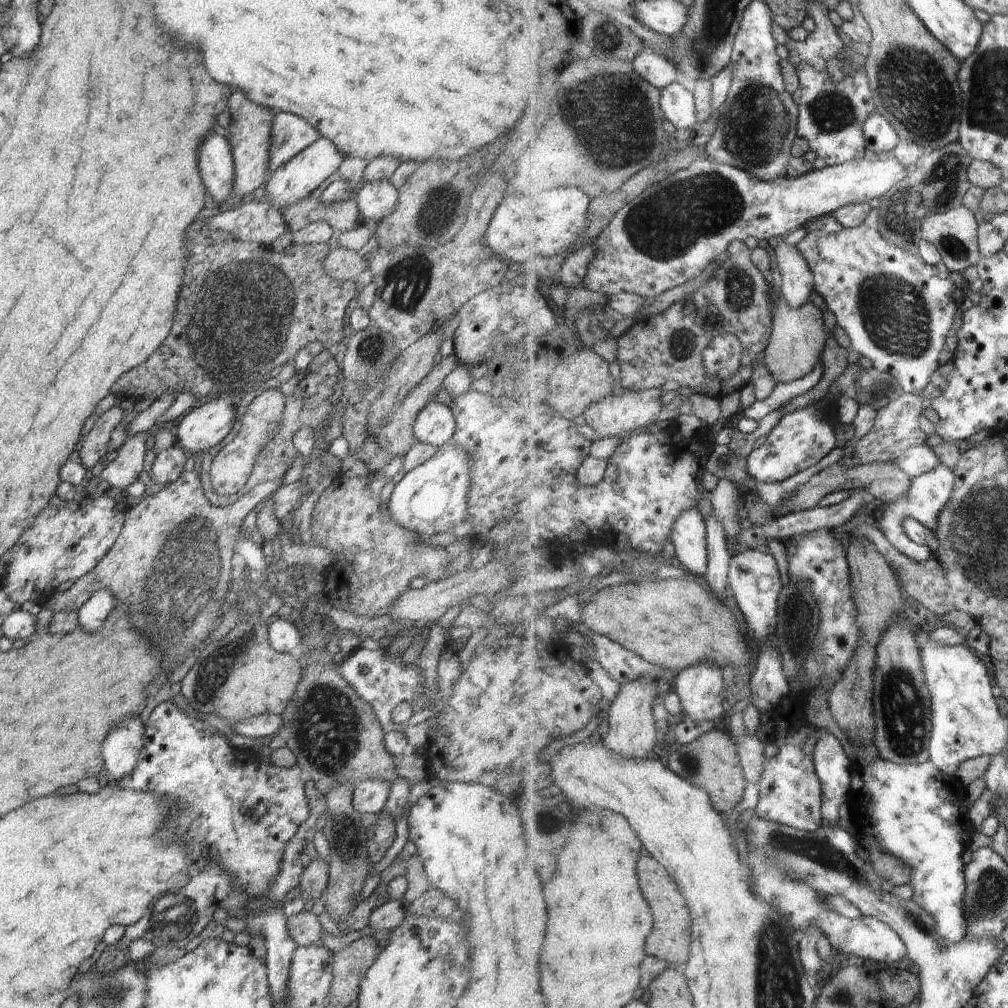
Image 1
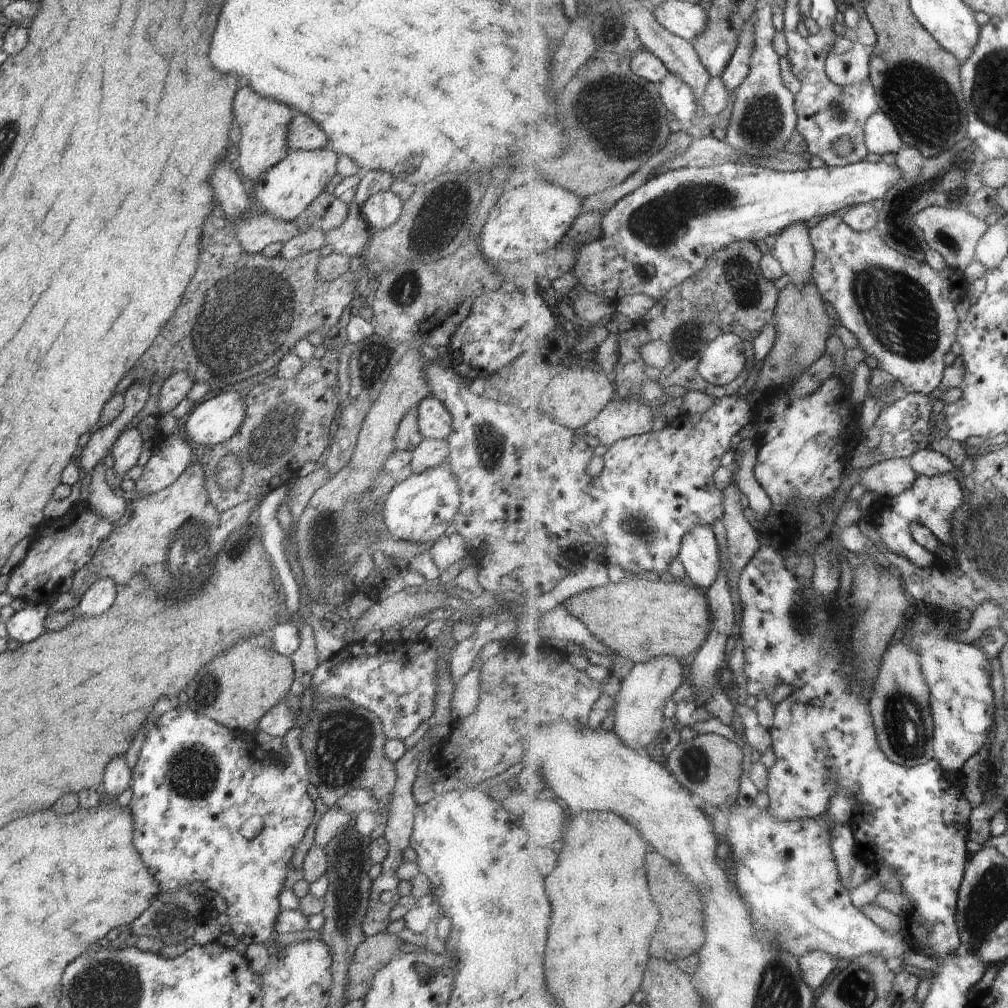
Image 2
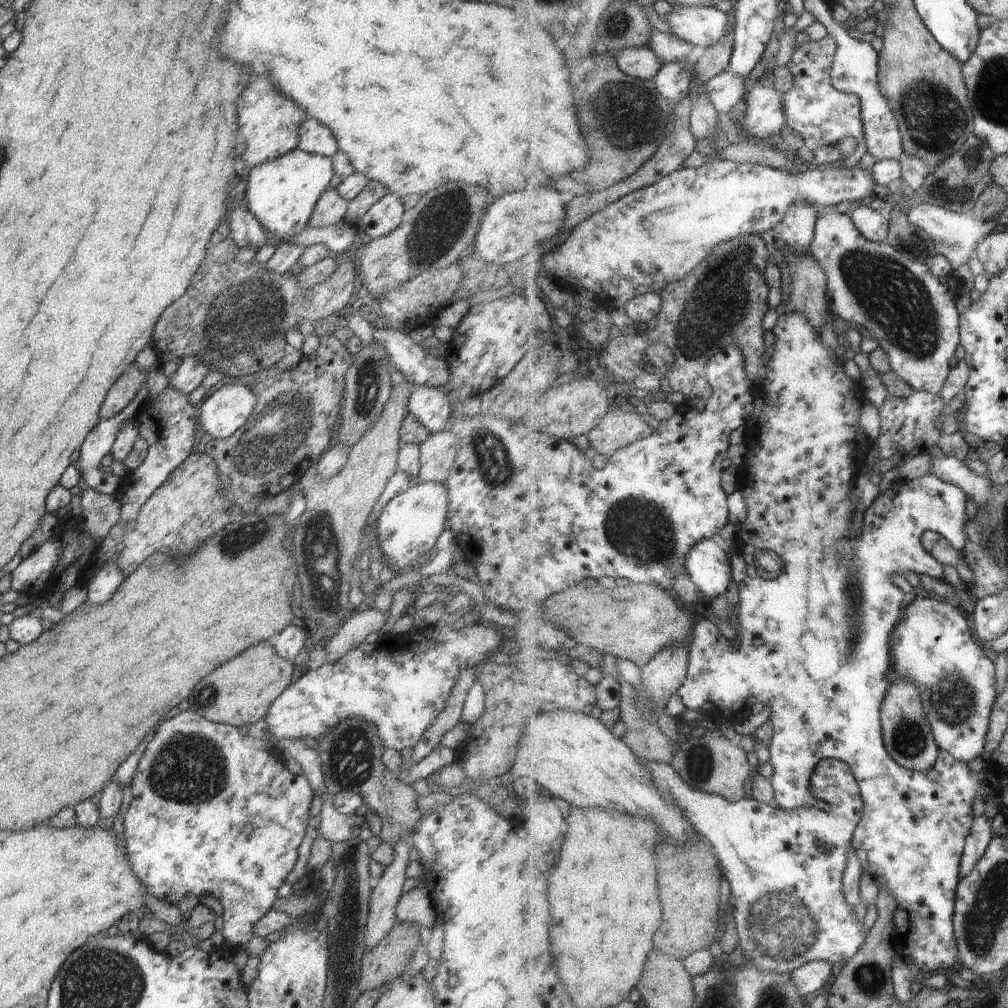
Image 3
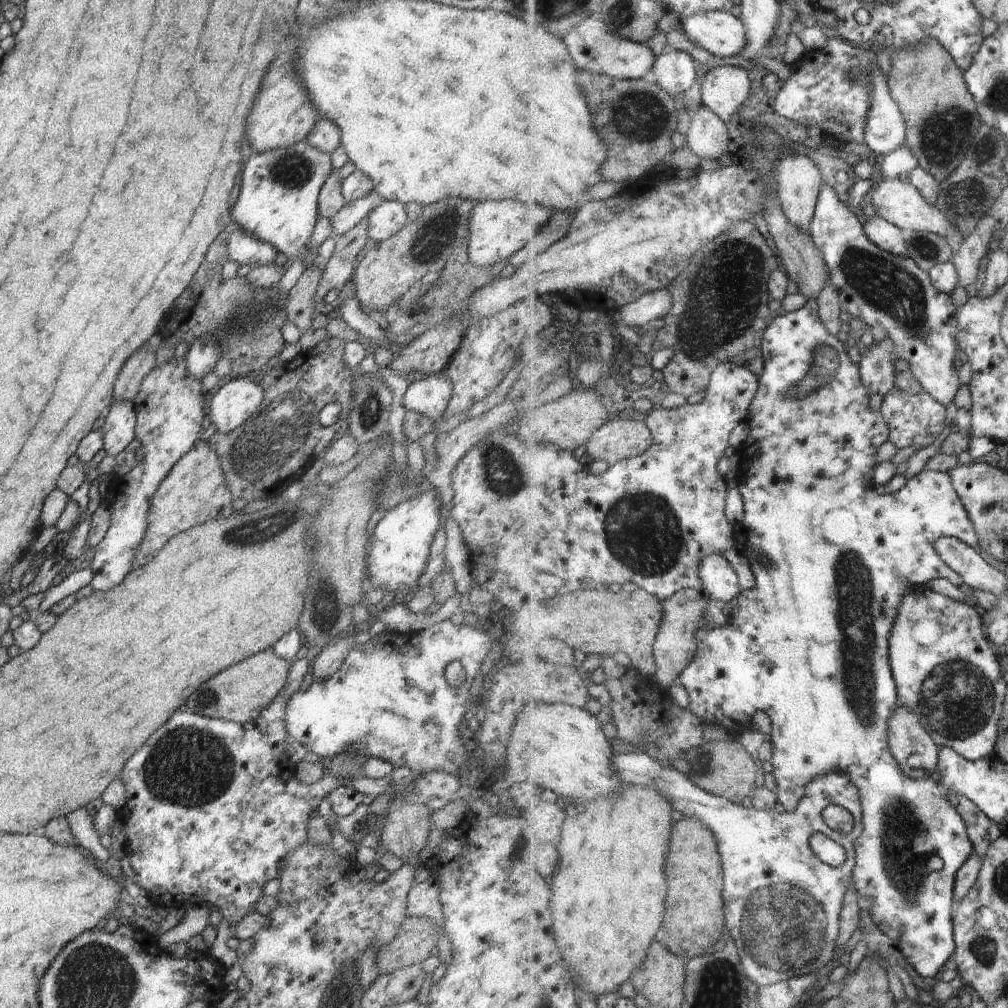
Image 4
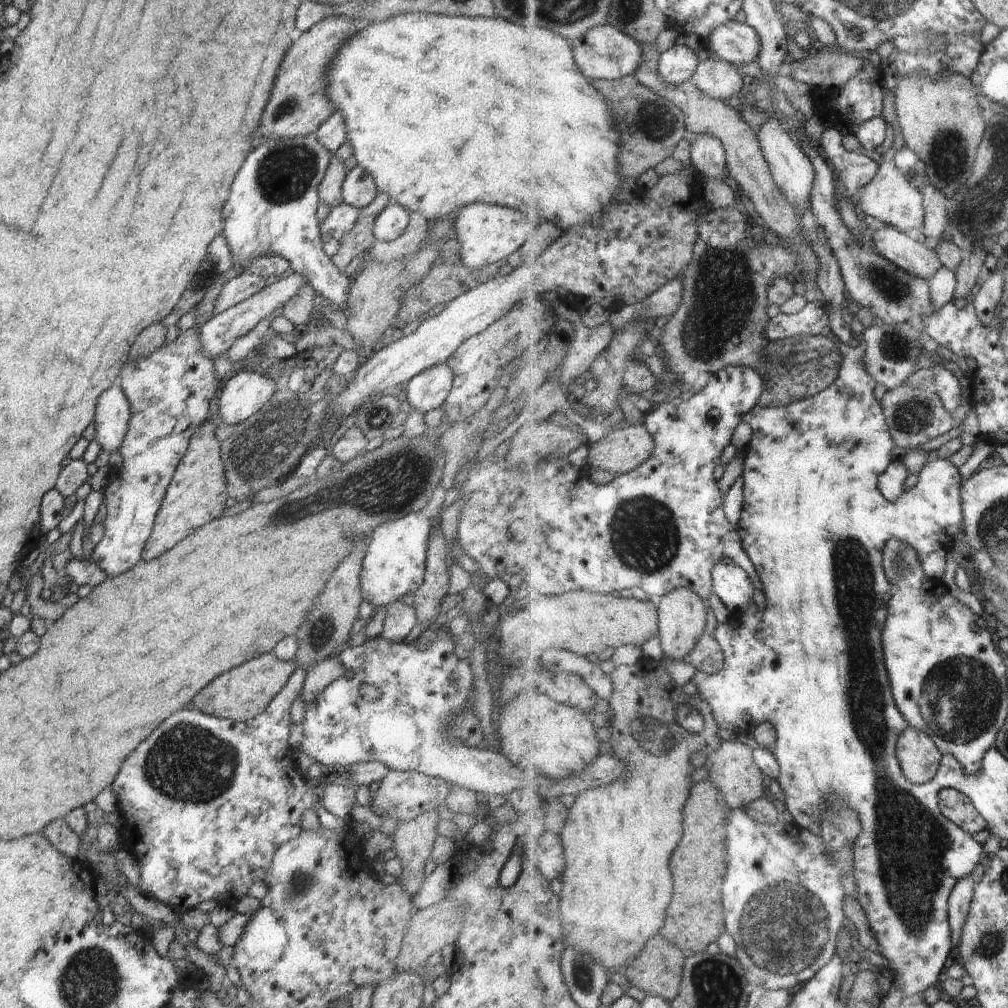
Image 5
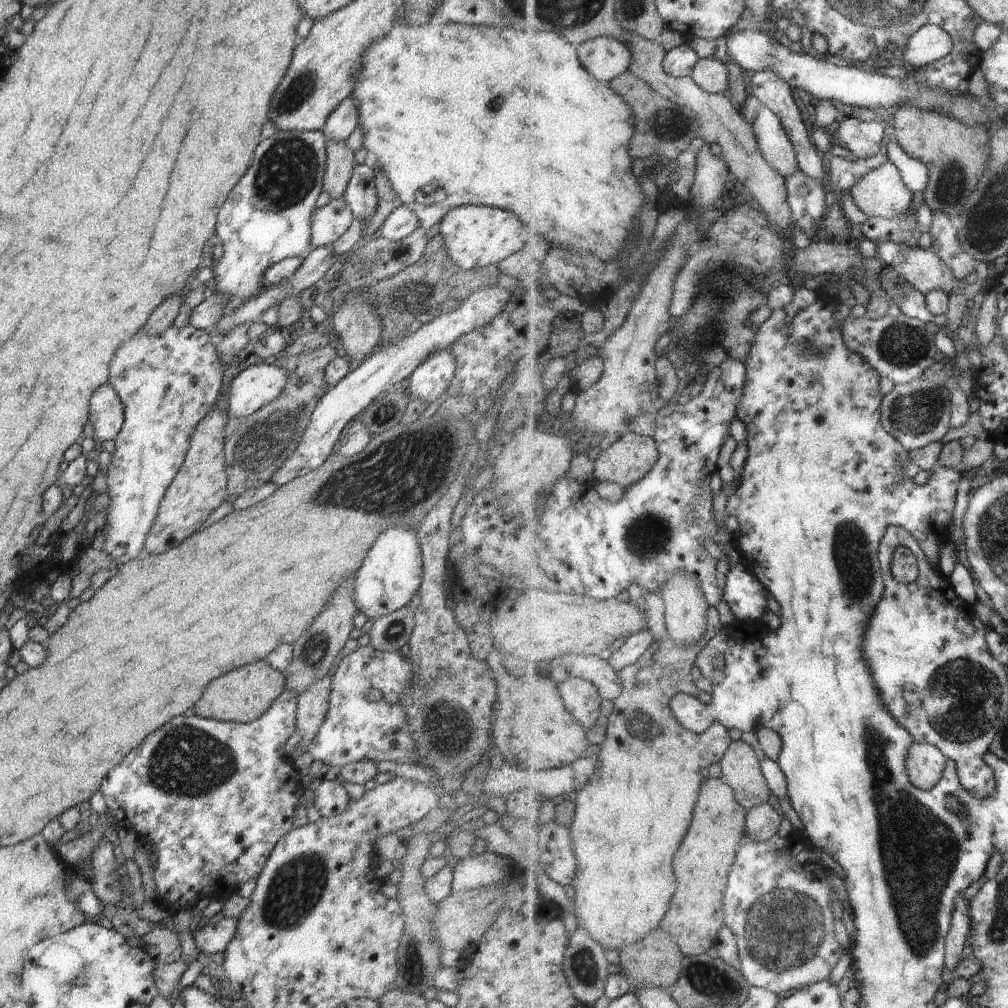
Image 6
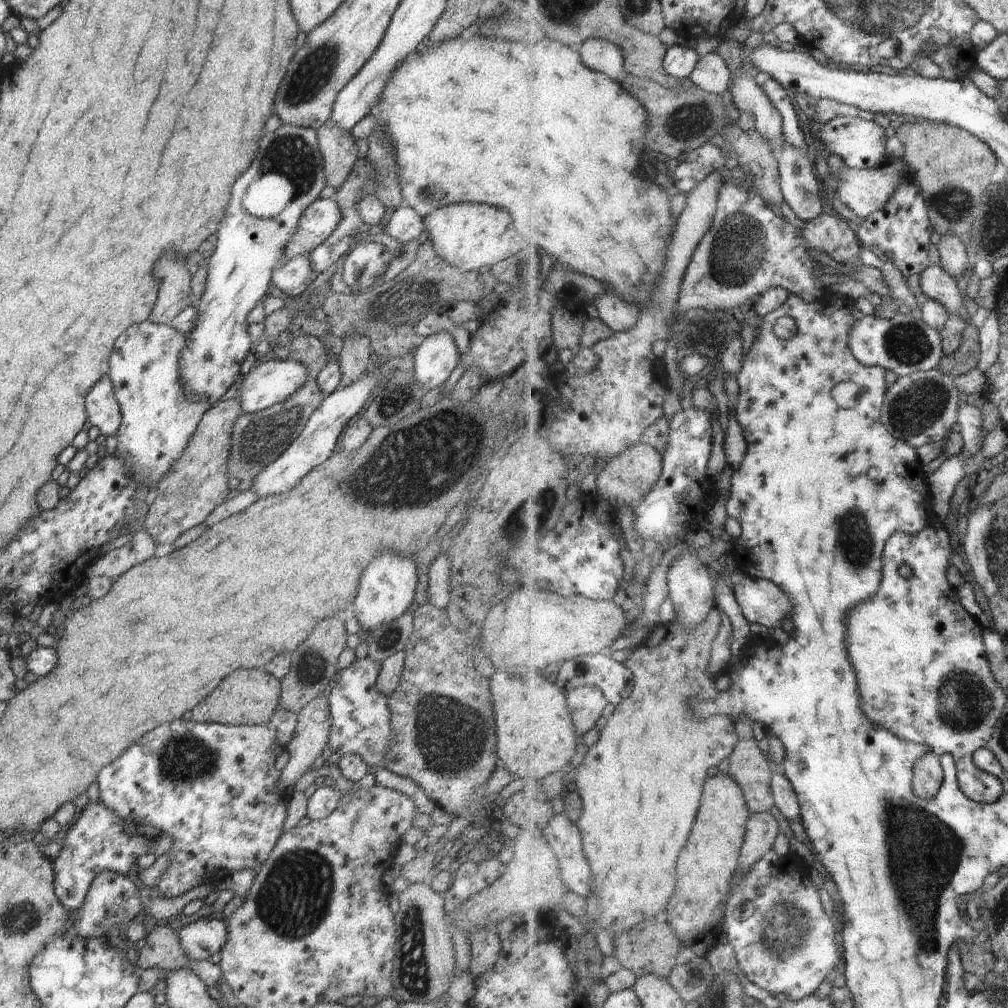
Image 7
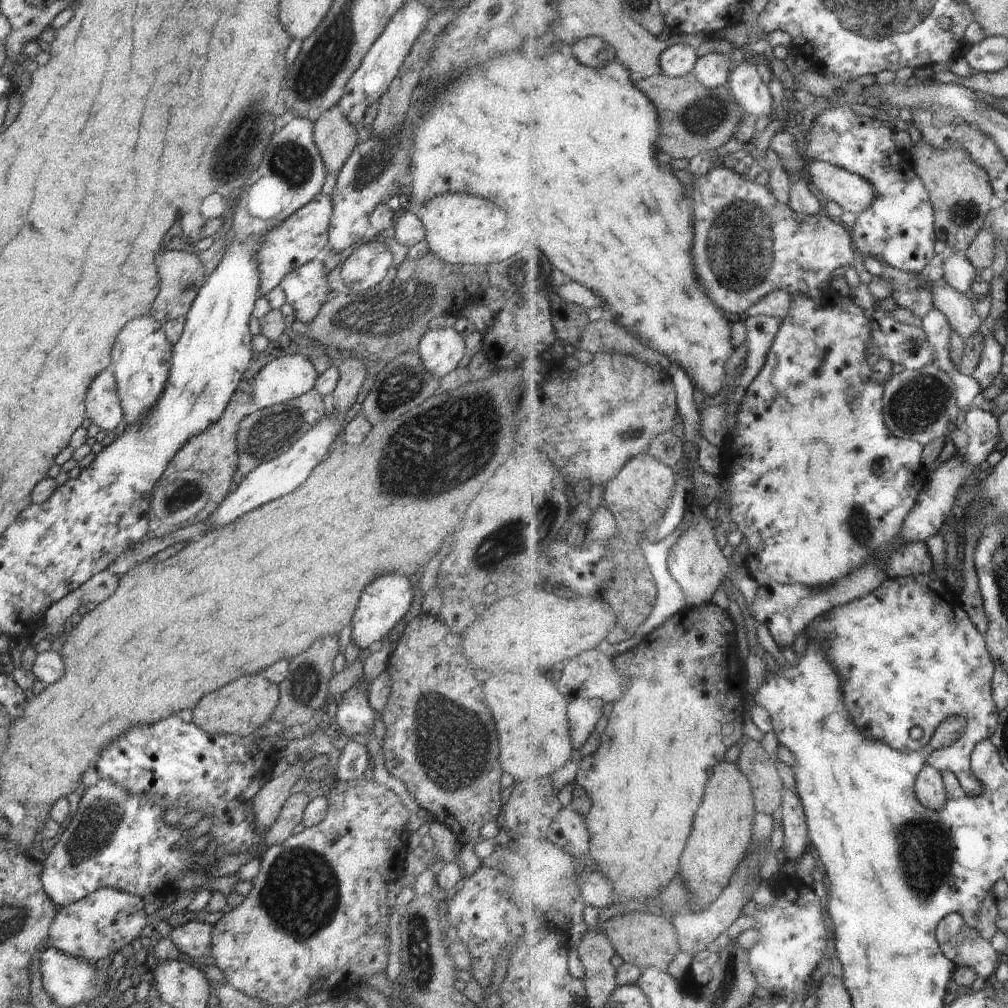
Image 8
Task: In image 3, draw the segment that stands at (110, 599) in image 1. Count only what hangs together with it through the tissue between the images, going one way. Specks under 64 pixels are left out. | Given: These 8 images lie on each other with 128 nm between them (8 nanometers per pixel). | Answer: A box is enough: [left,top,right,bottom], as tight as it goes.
[85,562,124,606]

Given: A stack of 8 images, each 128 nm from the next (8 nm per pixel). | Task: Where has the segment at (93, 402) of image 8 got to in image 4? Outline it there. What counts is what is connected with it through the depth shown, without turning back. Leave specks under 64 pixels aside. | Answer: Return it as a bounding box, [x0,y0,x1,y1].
[100,400,136,456]

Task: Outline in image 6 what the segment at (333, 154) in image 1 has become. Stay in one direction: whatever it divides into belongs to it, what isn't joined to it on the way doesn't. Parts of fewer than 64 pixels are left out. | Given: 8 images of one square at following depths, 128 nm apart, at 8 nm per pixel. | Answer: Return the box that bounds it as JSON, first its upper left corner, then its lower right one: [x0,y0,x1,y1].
[212,129,327,312]

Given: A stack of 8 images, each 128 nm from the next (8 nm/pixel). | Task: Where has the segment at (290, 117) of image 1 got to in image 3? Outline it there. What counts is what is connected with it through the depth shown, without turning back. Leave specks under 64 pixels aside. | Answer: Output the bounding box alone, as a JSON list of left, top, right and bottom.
[298,116,339,157]

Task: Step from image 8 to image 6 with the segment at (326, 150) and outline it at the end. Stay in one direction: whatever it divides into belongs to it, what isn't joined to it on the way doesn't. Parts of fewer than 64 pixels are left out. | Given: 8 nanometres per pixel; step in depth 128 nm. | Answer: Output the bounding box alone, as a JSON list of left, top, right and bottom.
[323,140,357,199]

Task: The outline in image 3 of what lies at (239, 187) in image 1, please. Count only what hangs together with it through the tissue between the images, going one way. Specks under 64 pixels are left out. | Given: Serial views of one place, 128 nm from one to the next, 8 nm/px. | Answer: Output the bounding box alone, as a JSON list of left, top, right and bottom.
[238,72,306,168]

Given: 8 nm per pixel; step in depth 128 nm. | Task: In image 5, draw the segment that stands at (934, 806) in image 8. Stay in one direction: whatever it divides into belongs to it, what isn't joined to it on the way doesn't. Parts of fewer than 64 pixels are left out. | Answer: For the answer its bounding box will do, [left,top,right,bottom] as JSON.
[898,726,944,783]

